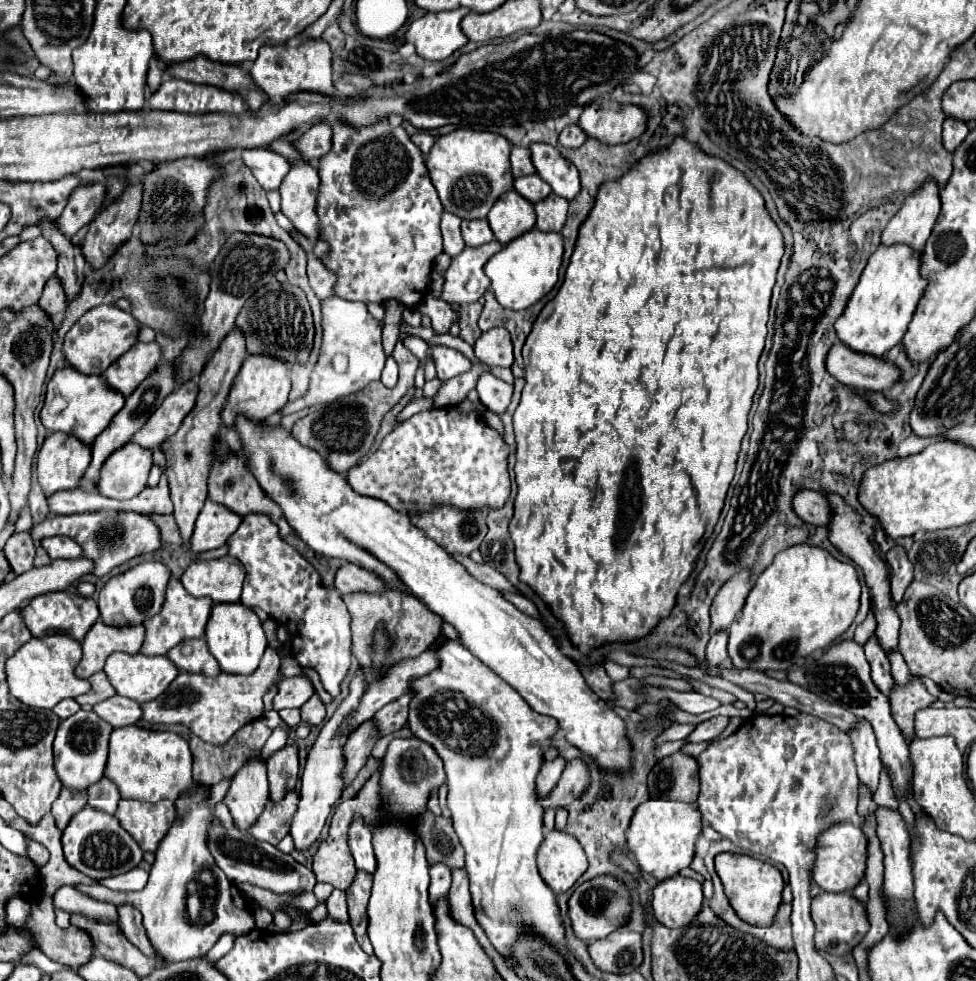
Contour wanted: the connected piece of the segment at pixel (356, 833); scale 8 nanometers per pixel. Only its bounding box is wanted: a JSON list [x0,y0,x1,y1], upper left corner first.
[349,816,375,872]

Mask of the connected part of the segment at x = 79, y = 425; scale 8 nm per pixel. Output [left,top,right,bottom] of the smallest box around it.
[39,366,125,446]

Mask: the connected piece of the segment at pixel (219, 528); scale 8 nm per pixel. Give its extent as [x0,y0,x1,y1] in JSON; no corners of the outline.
[191,500,243,552]

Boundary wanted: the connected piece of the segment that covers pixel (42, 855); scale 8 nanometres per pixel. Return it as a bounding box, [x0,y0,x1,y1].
[27,840,49,866]

